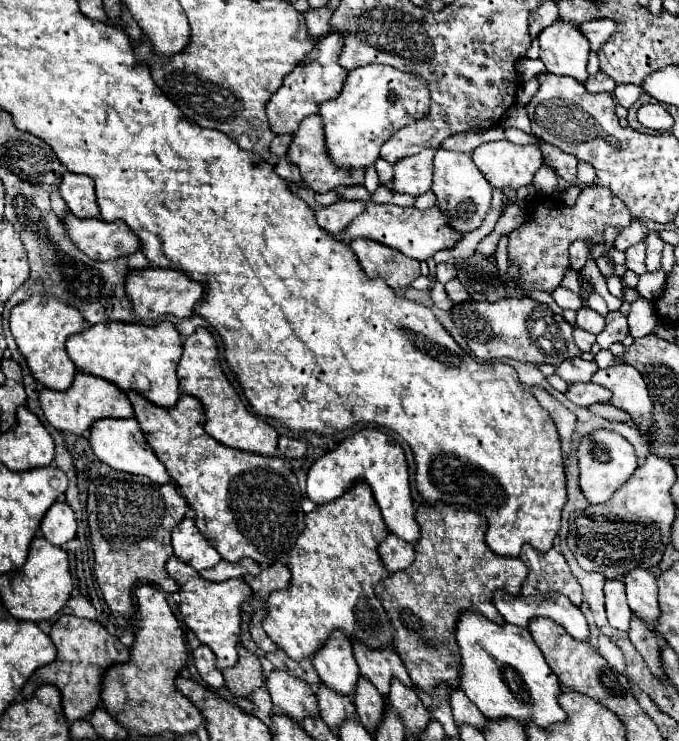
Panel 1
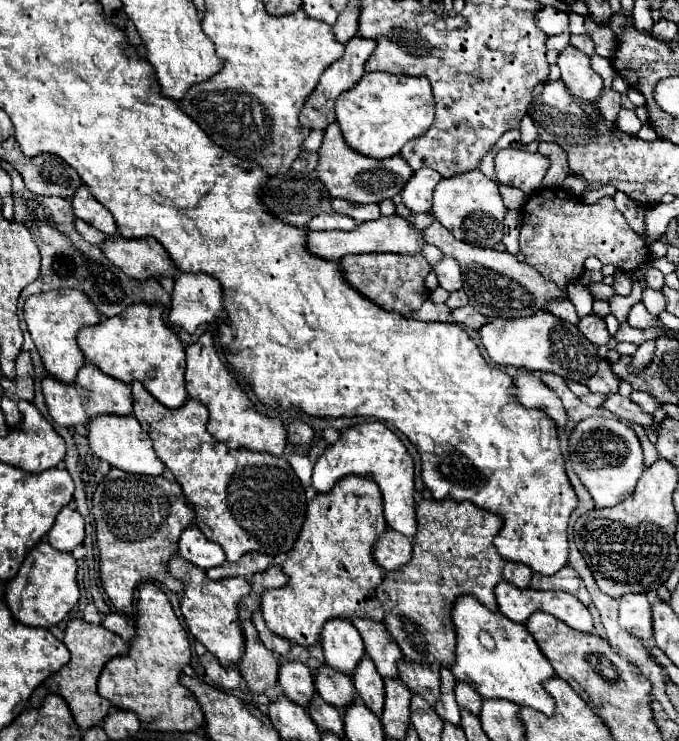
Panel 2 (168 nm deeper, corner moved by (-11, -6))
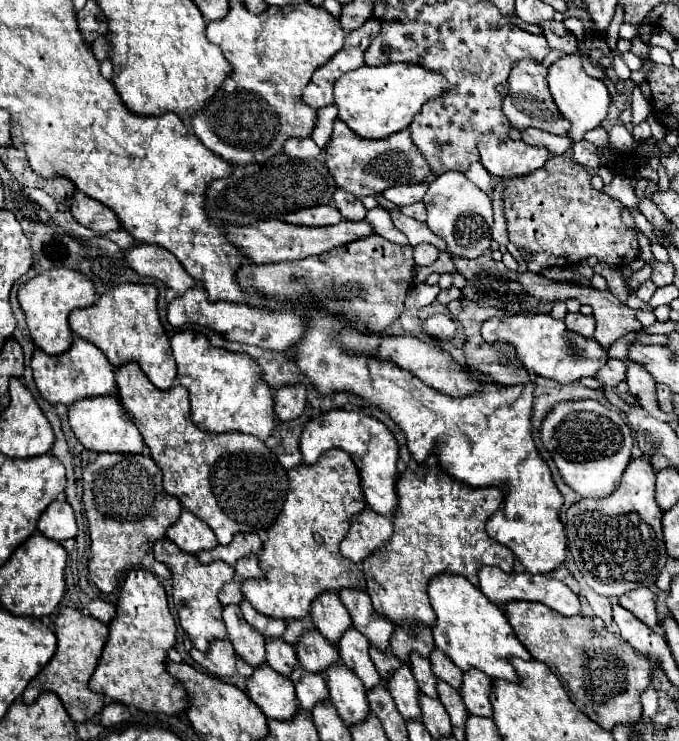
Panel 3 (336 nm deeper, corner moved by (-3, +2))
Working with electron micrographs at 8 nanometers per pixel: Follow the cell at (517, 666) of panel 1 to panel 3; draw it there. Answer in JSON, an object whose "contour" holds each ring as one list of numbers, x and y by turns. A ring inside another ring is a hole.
{"contour":[[448,573,438,575,436,579,430,581,428,595,434,607,434,613,438,617,432,629,434,643,446,657,450,657,462,671,468,671,474,667,492,679,506,679,512,683,520,681,516,669,512,667,512,657,530,661,532,655,516,637,502,607,490,603,488,597,480,593,480,589,476,589,464,577,448,575]]}

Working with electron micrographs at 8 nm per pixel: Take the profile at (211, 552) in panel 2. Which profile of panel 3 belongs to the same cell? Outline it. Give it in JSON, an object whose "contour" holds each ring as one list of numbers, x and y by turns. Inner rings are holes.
{"contour":[[182,511,178,521,168,529,166,537,172,543,176,543,178,549,192,553,192,555,200,551,210,551,218,545,214,531,188,511]]}

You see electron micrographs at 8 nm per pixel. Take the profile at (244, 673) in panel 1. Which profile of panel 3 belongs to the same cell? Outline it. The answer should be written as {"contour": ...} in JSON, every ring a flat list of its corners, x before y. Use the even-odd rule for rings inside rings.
{"contour":[[228,605,224,609,224,623,228,629,228,639,234,645,236,655,252,667,266,663,266,643,242,617,238,605]]}

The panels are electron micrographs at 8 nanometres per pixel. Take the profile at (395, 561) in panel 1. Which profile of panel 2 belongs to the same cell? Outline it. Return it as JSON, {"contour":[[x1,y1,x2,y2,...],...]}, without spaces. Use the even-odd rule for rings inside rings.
{"contour":[[390,527,374,543,374,561,386,571,402,567,404,563,410,561,410,557,412,557,412,541]]}

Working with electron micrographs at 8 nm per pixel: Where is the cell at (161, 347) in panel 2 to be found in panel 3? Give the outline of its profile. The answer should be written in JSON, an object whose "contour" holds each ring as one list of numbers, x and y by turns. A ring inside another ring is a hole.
{"contour":[[120,285,120,289,104,293,98,303,72,311,68,321,72,333,94,343,106,355,110,365,122,367,134,361,158,389,166,391,176,381,176,363,170,353,170,339,160,323,156,299,158,289,154,285]]}

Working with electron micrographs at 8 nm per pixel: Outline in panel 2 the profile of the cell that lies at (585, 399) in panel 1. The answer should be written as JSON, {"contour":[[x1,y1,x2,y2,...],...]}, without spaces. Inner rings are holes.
{"contour":[[614,393,614,395,608,395,606,401,604,401,604,407,608,411,612,411,618,419,624,419,624,421,632,421,632,423,638,423,642,425,644,429,652,429,656,435,660,431,660,423,654,421,652,415,644,413,636,403,632,403,630,399]]}

